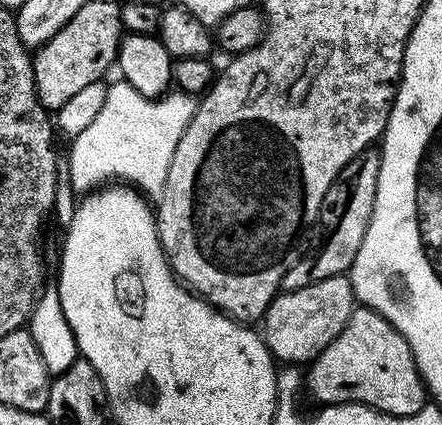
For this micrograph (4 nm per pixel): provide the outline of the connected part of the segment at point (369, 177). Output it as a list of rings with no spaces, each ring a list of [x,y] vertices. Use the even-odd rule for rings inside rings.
[[[368,149],[361,152],[347,166],[347,204],[339,215],[339,220],[331,227],[331,232],[323,239],[323,244],[316,249],[315,255],[304,254],[298,263],[293,264],[289,273],[285,273],[282,290],[296,291],[305,289],[305,285],[313,285],[317,281],[325,281],[325,277],[333,277],[350,272],[353,257],[357,257],[357,249],[361,249],[361,241],[365,241],[365,233],[369,229],[369,221],[373,217],[373,205],[377,197],[377,177],[381,169],[380,152]]]

